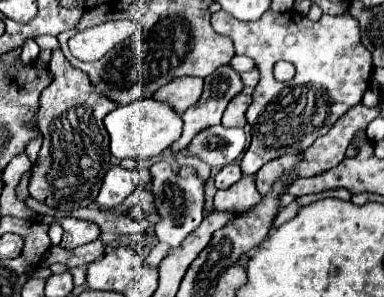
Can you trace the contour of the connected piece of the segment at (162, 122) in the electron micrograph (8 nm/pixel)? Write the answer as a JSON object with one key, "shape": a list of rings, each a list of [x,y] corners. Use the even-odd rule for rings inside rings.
{"shape":[[[136,99],[130,105],[120,105],[104,117],[106,131],[110,135],[110,153],[116,159],[150,159],[168,149],[182,133],[182,117],[166,103],[154,99]]]}

